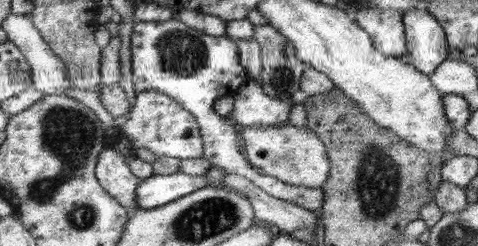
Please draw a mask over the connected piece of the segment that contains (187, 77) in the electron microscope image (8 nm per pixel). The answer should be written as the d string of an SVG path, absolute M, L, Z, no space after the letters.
M176 19L159 22L139 21L133 24L130 48L135 94L144 90L158 90L183 103L200 124L205 141L203 157L212 166L220 167L228 174L250 178L254 185L269 195L304 207L306 210L314 211L320 206L319 189L290 185L278 178L260 174L242 153L240 147L242 137L234 122L230 117L225 118L216 111L215 101L219 97L235 96L237 88L251 81L247 70L240 63L238 45L228 35L222 37L206 35Z

